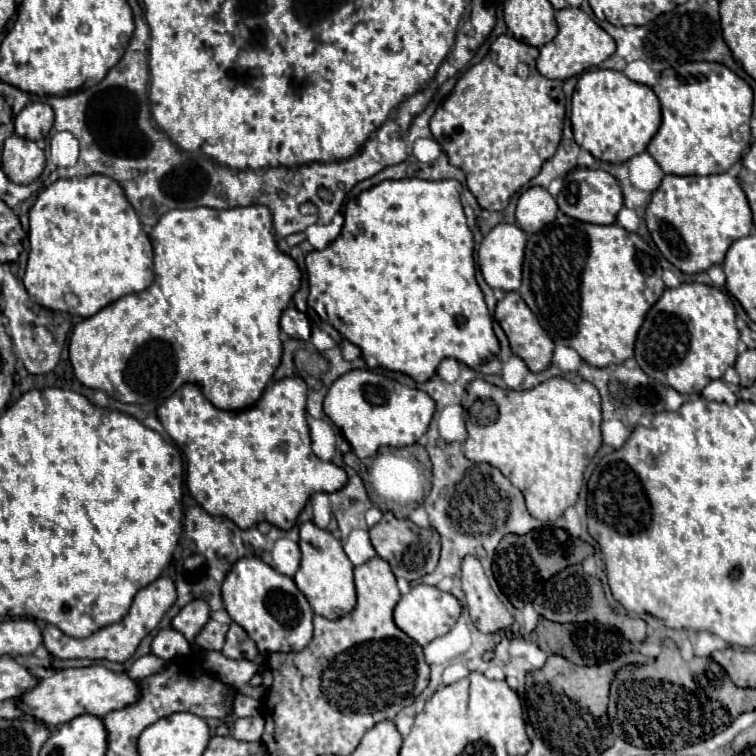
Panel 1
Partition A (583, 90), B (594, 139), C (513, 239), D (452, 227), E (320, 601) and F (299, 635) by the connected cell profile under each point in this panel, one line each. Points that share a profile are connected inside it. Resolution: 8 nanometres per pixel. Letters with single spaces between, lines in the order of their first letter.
A B
C
D
E
F

